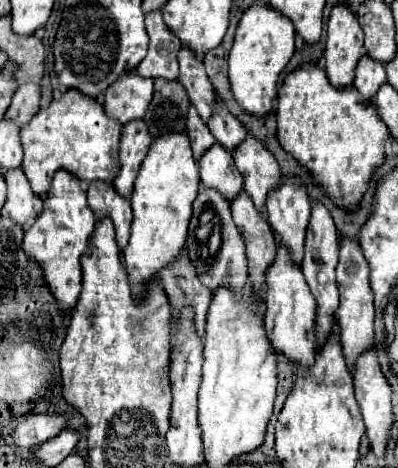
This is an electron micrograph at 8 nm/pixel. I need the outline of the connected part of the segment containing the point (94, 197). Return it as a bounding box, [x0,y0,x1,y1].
[88,183,130,249]

